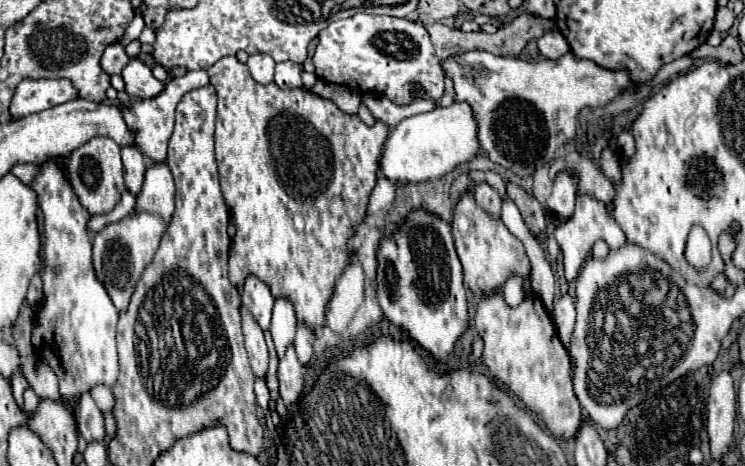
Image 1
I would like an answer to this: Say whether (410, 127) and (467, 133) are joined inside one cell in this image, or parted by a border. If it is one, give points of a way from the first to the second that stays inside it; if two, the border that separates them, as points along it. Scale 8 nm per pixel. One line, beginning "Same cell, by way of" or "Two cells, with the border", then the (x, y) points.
Same cell, by way of (439, 133)

